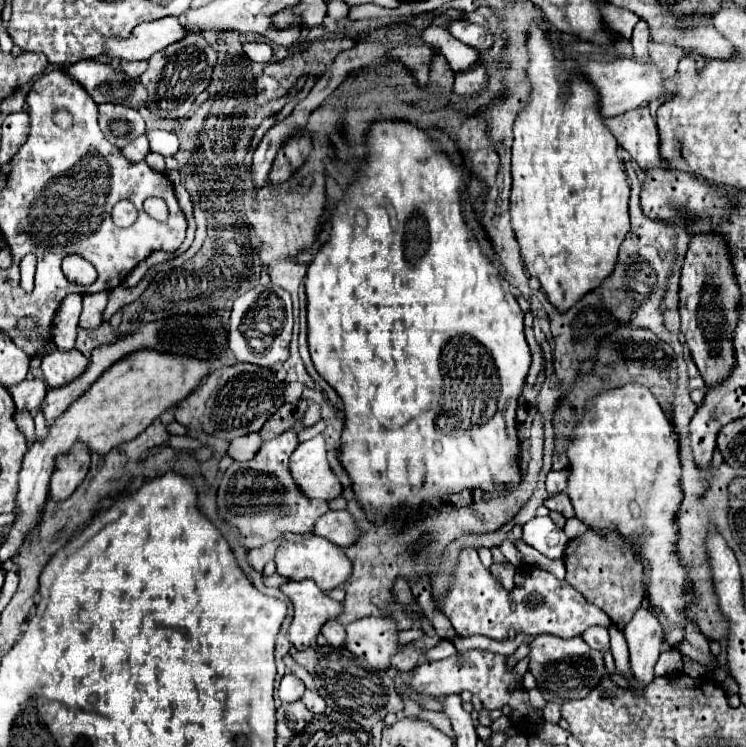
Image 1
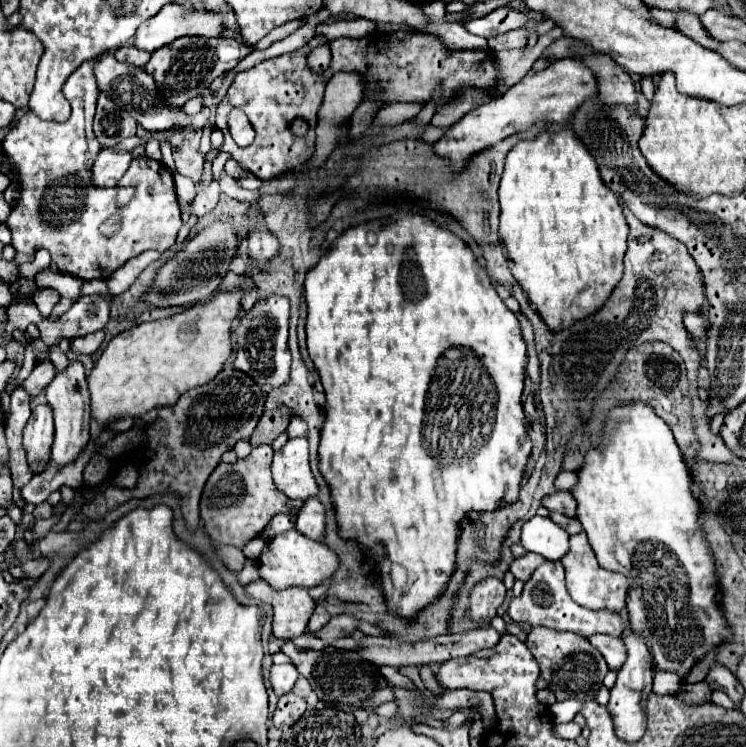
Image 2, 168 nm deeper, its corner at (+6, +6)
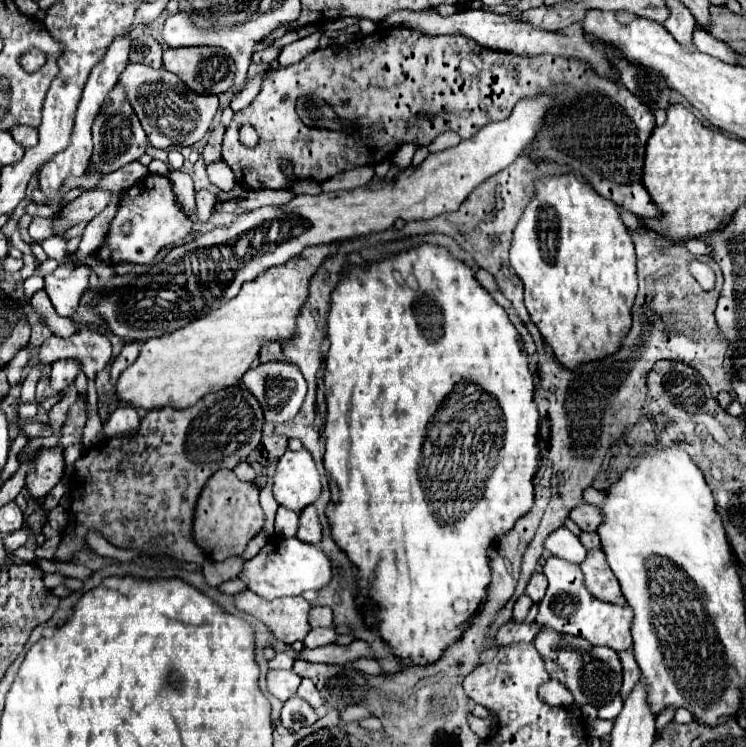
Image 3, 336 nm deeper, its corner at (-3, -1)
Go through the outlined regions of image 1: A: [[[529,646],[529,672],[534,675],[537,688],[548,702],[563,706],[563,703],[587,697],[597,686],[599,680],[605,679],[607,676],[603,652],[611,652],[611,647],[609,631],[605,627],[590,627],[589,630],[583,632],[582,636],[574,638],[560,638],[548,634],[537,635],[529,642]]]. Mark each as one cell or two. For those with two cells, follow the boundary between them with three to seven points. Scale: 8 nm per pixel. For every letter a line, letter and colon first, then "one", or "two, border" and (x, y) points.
A: two, border (582, 636), (581, 638), (591, 648), (602, 652)

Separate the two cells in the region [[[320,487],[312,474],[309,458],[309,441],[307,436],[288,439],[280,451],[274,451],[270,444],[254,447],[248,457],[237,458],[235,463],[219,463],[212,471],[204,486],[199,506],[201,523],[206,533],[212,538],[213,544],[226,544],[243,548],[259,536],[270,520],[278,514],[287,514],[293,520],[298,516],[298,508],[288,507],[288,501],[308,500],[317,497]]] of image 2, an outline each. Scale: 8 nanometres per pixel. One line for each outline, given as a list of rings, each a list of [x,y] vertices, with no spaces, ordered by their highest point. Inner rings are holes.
[[[307,436],[290,438],[280,451],[275,451],[271,472],[276,487],[291,500],[305,501],[320,492],[311,470]]]
[[[270,444],[254,447],[248,457],[235,463],[219,463],[204,486],[199,506],[201,523],[213,544],[243,548],[259,536],[270,520],[278,514],[287,514],[293,520],[298,508],[288,507],[290,498],[282,493],[273,480],[271,466],[275,451]]]

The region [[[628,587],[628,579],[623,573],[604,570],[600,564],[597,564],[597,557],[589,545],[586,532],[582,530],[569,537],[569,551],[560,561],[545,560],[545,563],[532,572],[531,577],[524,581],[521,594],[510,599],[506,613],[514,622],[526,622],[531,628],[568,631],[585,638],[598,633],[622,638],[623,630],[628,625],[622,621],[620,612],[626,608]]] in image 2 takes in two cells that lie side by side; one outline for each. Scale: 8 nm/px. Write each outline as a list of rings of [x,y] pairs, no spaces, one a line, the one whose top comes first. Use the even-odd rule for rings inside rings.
[[[584,530],[569,537],[569,551],[560,559],[565,572],[566,590],[572,600],[587,609],[606,610],[606,612],[620,613],[626,608],[626,597],[629,587],[628,579],[623,573],[604,570],[597,564],[597,557],[589,545]]]
[[[545,560],[545,563],[538,566],[531,577],[524,581],[523,588],[520,595],[510,599],[506,610],[514,622],[526,622],[531,628],[568,631],[585,638],[598,633],[622,638],[623,630],[628,626],[622,621],[620,613],[587,609],[576,604],[566,590],[565,572],[560,561]]]

